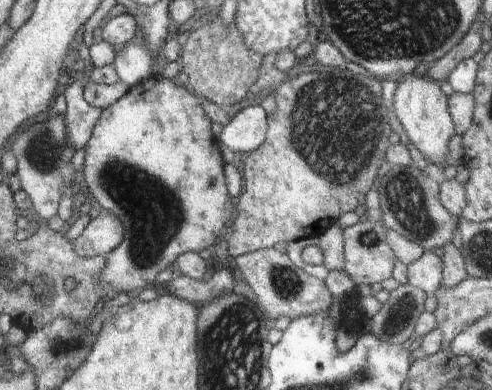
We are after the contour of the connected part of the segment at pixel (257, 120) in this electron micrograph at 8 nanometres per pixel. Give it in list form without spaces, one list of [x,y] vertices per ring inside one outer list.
[[[248,106],[220,130],[216,138],[223,148],[244,155],[257,150],[265,142],[267,115],[261,106]]]

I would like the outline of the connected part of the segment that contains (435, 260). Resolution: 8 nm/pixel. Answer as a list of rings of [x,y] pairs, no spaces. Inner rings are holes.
[[[426,251],[407,266],[407,282],[426,295],[435,296],[441,286],[443,260],[439,253]]]

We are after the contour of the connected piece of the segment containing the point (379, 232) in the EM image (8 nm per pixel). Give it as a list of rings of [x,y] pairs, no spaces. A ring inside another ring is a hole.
[[[368,219],[343,230],[344,270],[356,285],[365,283],[369,287],[376,282],[393,277],[397,258],[387,244],[387,228],[380,221]]]

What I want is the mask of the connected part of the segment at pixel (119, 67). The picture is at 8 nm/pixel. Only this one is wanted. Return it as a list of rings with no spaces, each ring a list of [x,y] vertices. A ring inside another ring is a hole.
[[[137,38],[128,46],[118,49],[118,56],[112,64],[120,83],[126,84],[129,88],[150,78],[153,74],[152,65],[153,59],[149,56],[145,45]]]

